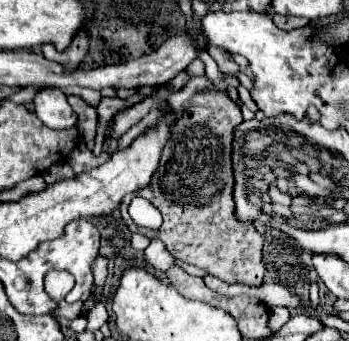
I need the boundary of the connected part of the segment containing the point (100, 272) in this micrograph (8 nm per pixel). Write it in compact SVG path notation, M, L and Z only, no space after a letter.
M98 256L92 264L92 274L94 274L94 282L98 284L98 296L102 294L102 286L104 286L104 280L106 280L106 268L108 268L108 260L104 256Z

